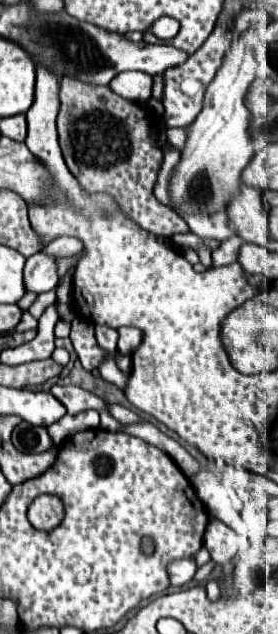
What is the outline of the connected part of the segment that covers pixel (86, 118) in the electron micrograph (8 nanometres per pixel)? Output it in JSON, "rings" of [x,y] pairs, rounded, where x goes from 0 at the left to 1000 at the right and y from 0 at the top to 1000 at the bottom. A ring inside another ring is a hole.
{"rings":[[[255,118],[219,125],[205,207],[248,270],[306,301],[378,301],[406,308],[442,333],[514,361],[572,374],[622,374],[637,368],[673,368],[680,358],[622,330],[572,320],[550,308],[586,254],[586,238],[550,226],[550,203],[579,188],[586,185],[550,178],[529,166],[442,156],[392,134],[299,131]]]}

